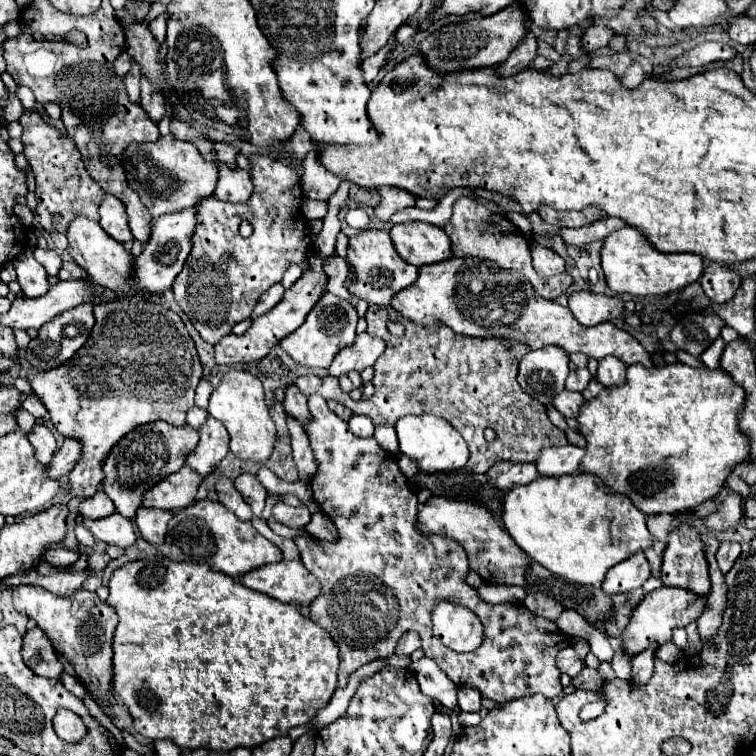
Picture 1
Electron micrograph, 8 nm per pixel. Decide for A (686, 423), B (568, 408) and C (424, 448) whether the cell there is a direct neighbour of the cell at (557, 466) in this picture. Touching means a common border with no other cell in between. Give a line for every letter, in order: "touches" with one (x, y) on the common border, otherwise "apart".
A: touches (582, 459)
B: apart
C: apart

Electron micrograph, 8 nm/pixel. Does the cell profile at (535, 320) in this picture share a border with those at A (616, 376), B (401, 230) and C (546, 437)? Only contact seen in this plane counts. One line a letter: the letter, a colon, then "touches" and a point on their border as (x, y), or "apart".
A: touches (616, 357)
B: touches (434, 262)
C: touches (463, 333)

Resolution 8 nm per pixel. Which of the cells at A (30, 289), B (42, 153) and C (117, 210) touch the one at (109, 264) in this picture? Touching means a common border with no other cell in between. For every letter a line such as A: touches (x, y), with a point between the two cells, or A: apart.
A: apart
B: touches (80, 214)
C: touches (108, 234)

